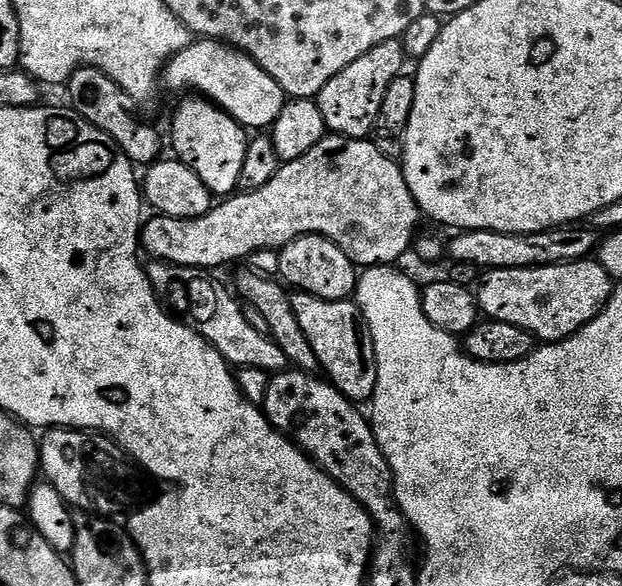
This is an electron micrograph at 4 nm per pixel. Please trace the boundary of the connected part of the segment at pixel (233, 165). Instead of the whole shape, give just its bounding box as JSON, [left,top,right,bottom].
[168,96,248,196]

